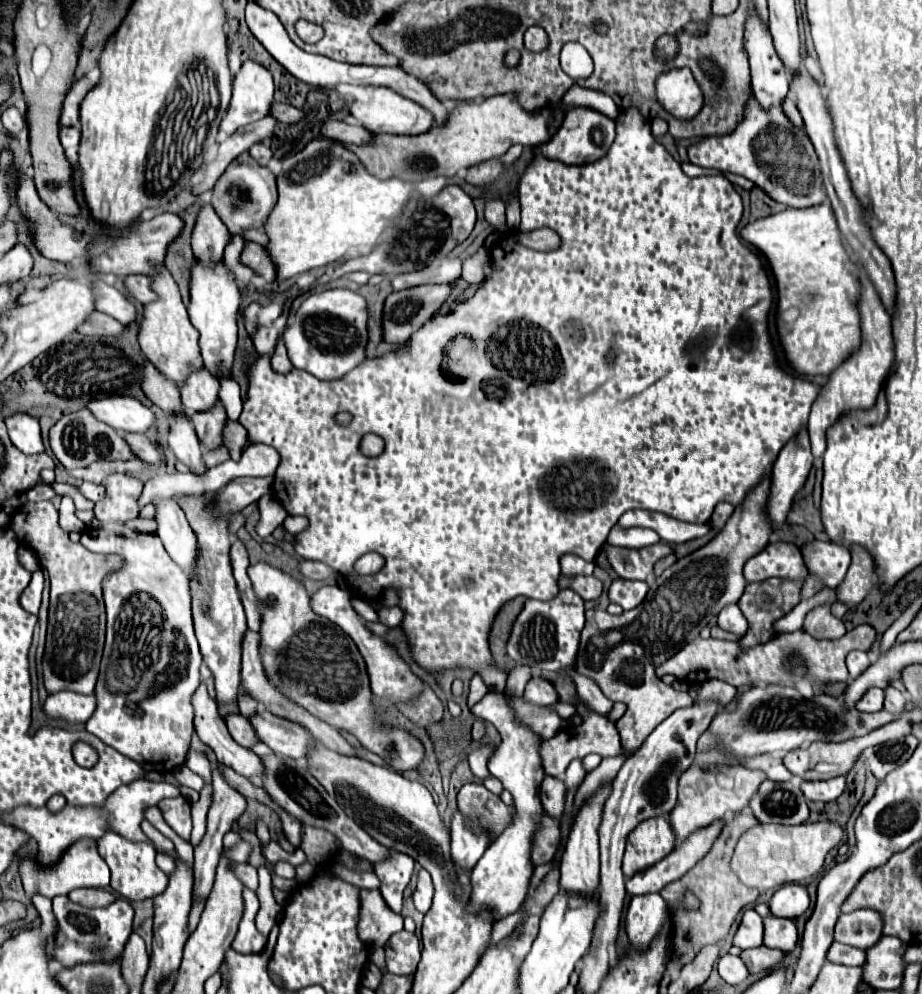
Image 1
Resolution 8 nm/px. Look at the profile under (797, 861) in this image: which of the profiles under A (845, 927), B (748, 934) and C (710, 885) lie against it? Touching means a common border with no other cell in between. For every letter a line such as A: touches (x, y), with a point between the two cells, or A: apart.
A: apart
B: apart
C: touches (731, 866)

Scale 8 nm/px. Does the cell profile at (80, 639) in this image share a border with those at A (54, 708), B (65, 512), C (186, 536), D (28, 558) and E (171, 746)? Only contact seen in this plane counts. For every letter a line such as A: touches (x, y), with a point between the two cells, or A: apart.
A: touches (72, 691)
B: touches (60, 525)
C: apart
D: touches (33, 553)
E: touches (105, 578)

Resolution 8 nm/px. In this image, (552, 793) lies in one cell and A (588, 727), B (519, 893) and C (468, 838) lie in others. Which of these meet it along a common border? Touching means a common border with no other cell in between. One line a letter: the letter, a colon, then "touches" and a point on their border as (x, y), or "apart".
A: touches (554, 776)
B: touches (539, 793)
C: apart

